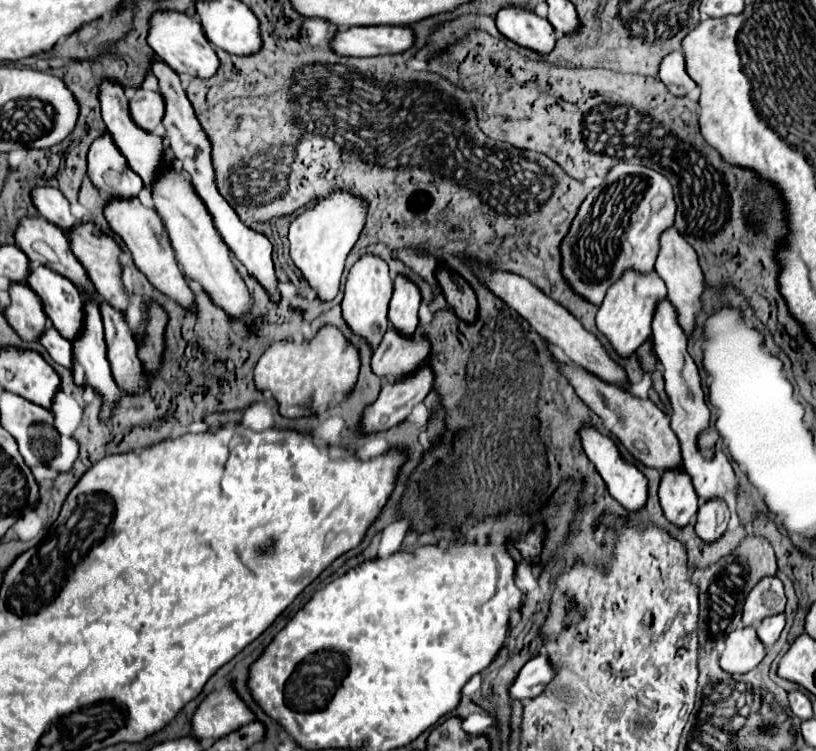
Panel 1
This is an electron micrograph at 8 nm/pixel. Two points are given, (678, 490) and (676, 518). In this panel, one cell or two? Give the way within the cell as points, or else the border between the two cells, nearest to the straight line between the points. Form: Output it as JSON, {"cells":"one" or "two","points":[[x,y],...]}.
{"cells":"one","points":[[673,504]]}

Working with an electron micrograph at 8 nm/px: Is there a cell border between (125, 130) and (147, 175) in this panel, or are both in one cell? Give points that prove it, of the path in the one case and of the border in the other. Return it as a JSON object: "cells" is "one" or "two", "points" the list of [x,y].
{"cells":"one","points":[[139,152]]}

